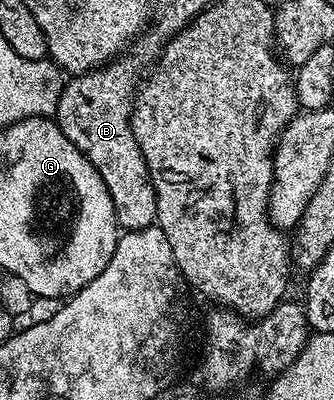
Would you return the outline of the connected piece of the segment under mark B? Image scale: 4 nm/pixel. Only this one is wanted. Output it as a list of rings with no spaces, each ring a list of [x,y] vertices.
[[[120,55],[93,72],[72,75],[63,85],[53,119],[105,182],[120,229],[141,230],[156,223],[157,198],[131,129],[131,106],[141,83],[141,72],[139,76],[134,58],[127,55]]]

